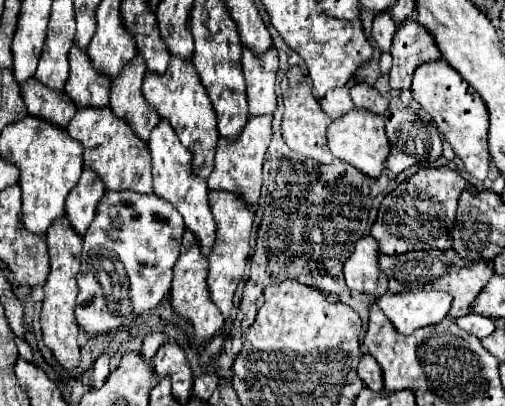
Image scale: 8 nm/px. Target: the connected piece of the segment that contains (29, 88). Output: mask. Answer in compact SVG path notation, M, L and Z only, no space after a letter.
M29 77L27 81L23 81L21 91L31 115L49 119L59 127L67 127L67 123L77 111L73 99L69 99L67 93L49 89L47 85L41 85L41 81L37 81L35 77Z

